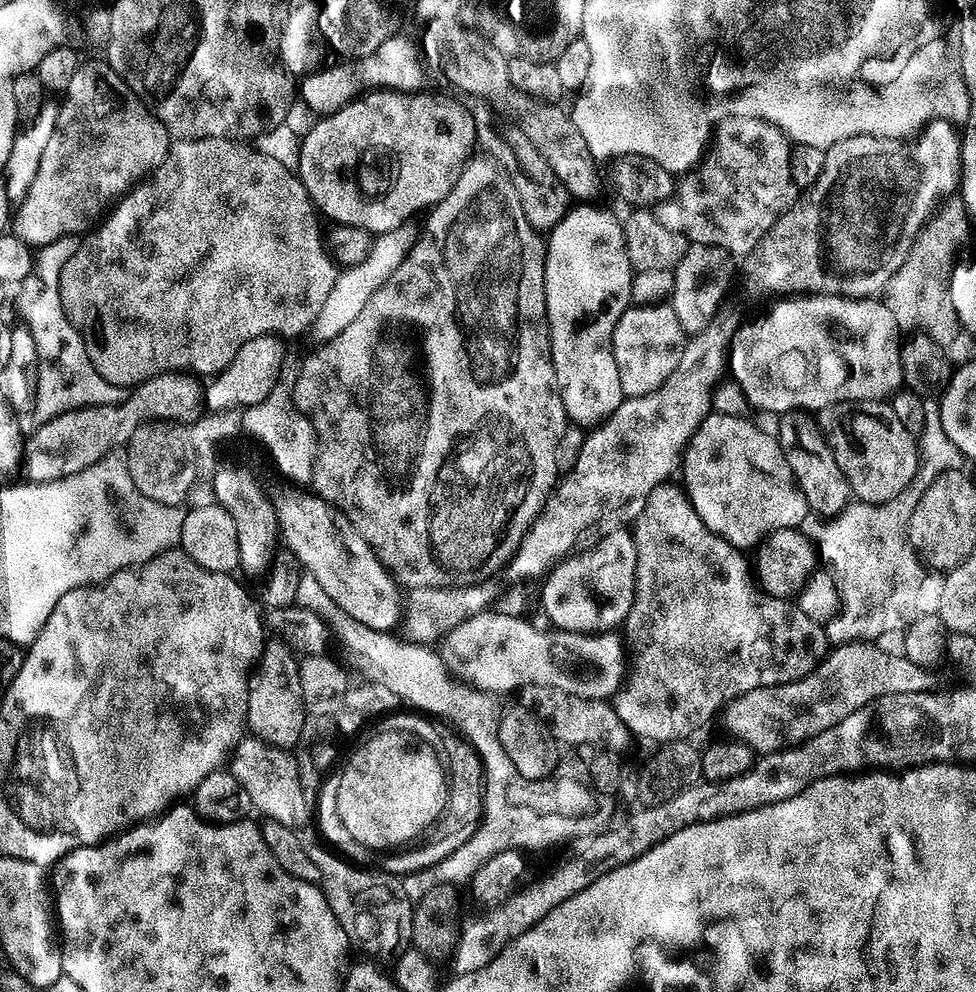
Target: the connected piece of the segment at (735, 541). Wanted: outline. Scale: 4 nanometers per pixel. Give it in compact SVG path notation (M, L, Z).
M709 412L684 447L682 472L683 468L682 487L691 498L694 510L698 510L698 518L706 522L710 531L738 549L755 549L778 530L800 528L803 520L810 516L806 498L786 463L786 454L782 454L780 441L771 431L763 432L744 416Z

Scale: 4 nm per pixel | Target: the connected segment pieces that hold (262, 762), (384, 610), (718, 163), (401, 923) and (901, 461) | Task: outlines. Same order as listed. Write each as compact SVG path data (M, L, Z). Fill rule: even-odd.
M245 738L232 752L230 771L234 774L234 778L238 778L238 782L242 782L246 794L250 794L253 809L257 813L261 812L261 817L277 820L291 828L307 822L310 802L306 794L302 794L302 782L298 778L296 758L291 751L275 748L265 740Z
M284 492L275 497L283 547L295 553L301 567L310 572L311 579L316 580L350 618L375 631L395 629L400 620L402 592L392 573L341 508L308 492Z
M724 116L715 125L702 159L691 171L679 177L678 184L684 187L684 192L677 191L674 198L665 198L655 205L658 222L681 232L689 244L722 246L733 257L747 257L798 195L794 178L790 178L791 153L788 137L776 125L753 116Z
M309 843L308 856L313 860L314 866L318 866L318 883L324 889L324 896L330 902L330 910L334 910L355 951L357 948L358 951L365 952L368 955L365 957L376 962L395 961L412 943L414 900L404 888L403 879L399 875L391 876L388 872L355 868L343 855L337 854L323 843L320 844Z
M847 400L832 404L819 409L818 423L857 501L884 504L911 482L918 467L918 444L887 403Z

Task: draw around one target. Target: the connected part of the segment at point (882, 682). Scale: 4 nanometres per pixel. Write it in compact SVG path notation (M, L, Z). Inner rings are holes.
M872 642L837 644L810 674L806 674L794 682L775 684L769 688L759 688L742 694L738 699L729 702L723 709L724 728L728 731L725 733L731 739L740 740L741 743L750 746L757 754L782 752L785 748L802 744L804 741L822 734L822 730L830 730L830 726L842 722L842 718L846 718L846 714L854 714L854 710L866 706L872 700L882 698L886 694L922 692L929 687L929 669L914 665L903 654L891 656L890 653L883 652L882 649L876 647L880 646Z

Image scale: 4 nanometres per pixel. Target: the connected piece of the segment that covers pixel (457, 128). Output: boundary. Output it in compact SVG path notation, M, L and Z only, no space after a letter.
M369 90L355 100L349 101L348 104L342 106L336 113L321 115L316 120L318 121L317 124L308 133L306 131L303 133L300 142L298 175L301 182L306 186L312 203L316 205L317 209L325 217L328 215L331 217L331 221L358 226L362 230L373 234L389 232L397 228L398 225L407 223L416 210L422 207L424 207L424 210L429 209L442 198L446 198L446 194L450 194L450 190L454 190L454 182L458 182L464 165L468 163L478 144L474 118L472 117L472 112L469 109L464 109L458 101L451 100L448 96L427 96L426 93L427 91L424 90L416 92Z

